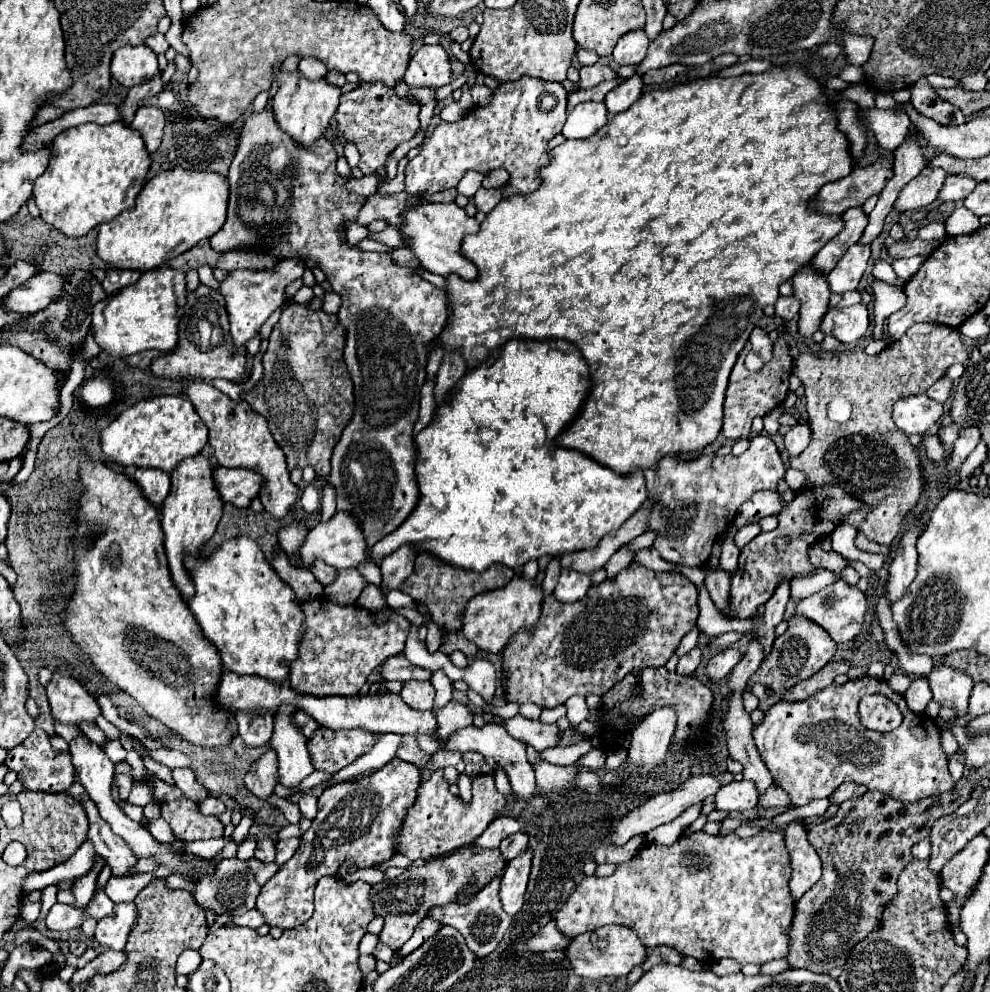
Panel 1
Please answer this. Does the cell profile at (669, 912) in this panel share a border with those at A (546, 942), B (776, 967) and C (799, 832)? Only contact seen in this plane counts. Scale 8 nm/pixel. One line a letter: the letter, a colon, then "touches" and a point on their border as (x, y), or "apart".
A: touches (559, 929)
B: touches (773, 960)
C: touches (790, 869)

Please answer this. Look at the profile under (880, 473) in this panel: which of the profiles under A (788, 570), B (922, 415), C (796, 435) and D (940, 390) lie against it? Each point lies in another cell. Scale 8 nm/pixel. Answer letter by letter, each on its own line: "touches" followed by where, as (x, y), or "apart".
A: touches (843, 491)
B: touches (891, 412)
C: touches (808, 443)
D: touches (934, 383)

